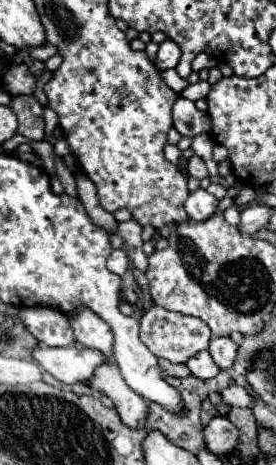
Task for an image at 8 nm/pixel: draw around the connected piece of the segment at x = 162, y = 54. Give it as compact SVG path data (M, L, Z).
M166 39L164 43L160 43L156 57L156 65L160 69L174 69L178 65L178 59L180 59L180 47L174 41Z

